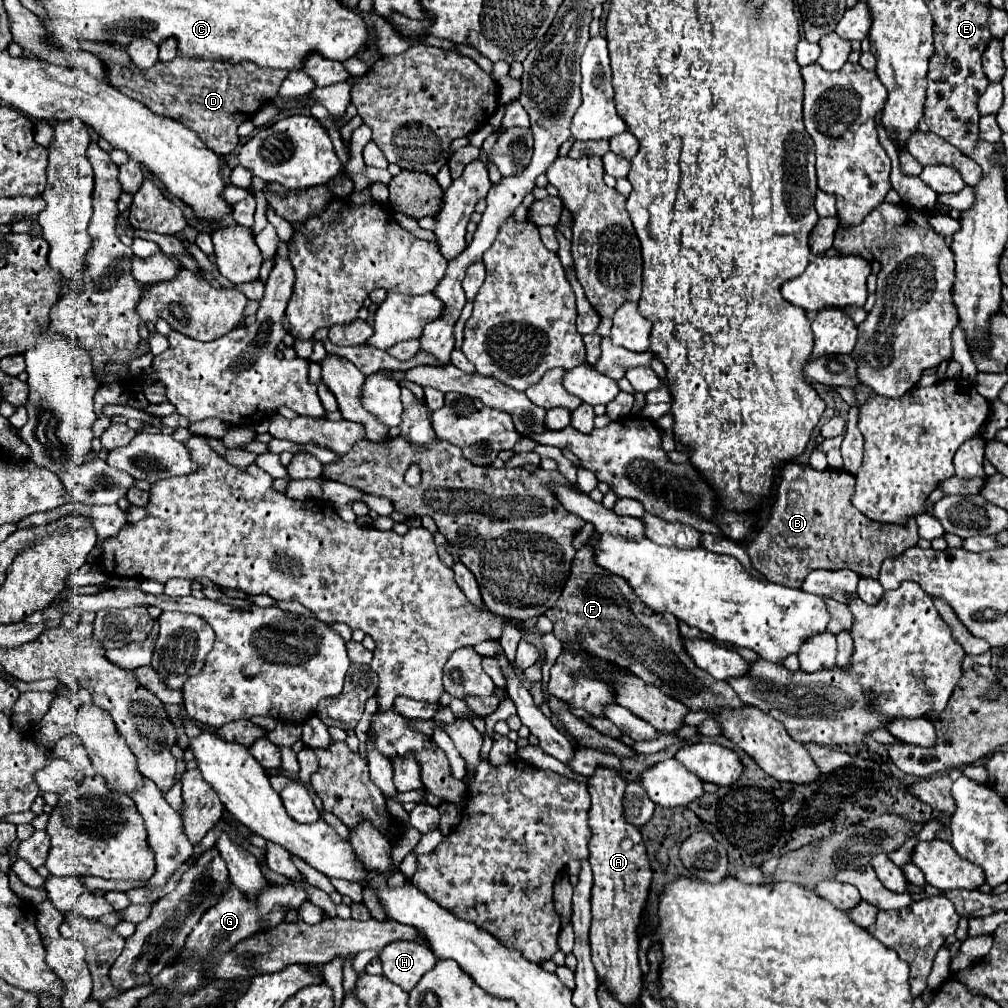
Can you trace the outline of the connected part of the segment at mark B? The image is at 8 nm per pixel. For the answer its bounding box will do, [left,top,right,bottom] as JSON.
[747,462,919,588]

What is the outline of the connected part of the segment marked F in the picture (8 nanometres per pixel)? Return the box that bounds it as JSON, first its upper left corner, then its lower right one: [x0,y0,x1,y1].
[545,546,745,710]

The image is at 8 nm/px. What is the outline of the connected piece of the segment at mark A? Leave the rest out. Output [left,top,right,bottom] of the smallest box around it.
[587,766,651,1004]

